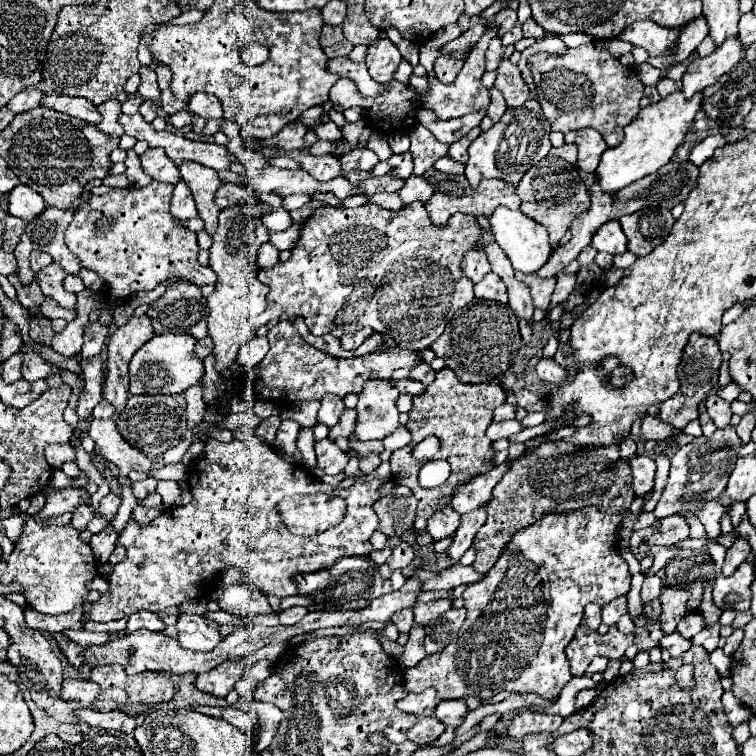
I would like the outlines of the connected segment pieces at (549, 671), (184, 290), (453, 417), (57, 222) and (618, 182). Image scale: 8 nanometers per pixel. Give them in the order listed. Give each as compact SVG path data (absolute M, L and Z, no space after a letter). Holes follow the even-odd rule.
M583 508L571 514L547 514L543 516L539 522L535 522L533 526L519 530L513 540L507 544L507 548L503 550L501 558L497 560L497 564L487 572L487 576L481 582L469 584L469 588L463 592L463 600L465 600L465 608L467 608L467 618L459 630L459 636L455 642L451 642L449 646L445 646L441 652L427 656L425 660L421 660L419 666L411 668L405 672L405 686L407 690L419 694L425 688L435 688L437 690L437 700L451 700L451 698L469 698L469 696L477 696L477 698L485 698L485 692L495 692L497 682L501 682L503 688L511 688L511 692L517 694L527 694L533 692L537 696L541 696L543 700L555 700L561 692L561 688L571 680L571 672L569 672L569 664L565 658L565 648L571 642L581 618L583 618L583 608L589 602L599 602L601 606L609 604L611 600L625 596L631 590L631 574L627 570L627 562L621 558L617 544L615 544L615 528L619 526L619 522L623 520L623 514L603 514L597 508Z
M187 280L173 282L159 300L149 304L147 316L153 322L155 334L173 332L173 334L191 334L193 338L207 336L207 316L209 316L207 298L201 294L199 286L195 286L195 284L187 282Z
M445 368L441 372L437 372L437 378L433 384L427 386L425 394L415 396L413 398L413 410L409 412L409 420L407 420L407 430L411 432L411 442L401 448L395 450L391 456L391 472L393 472L393 482L395 484L403 484L409 486L415 494L415 498L419 500L417 506L417 520L415 520L415 532L425 534L427 528L427 520L443 506L451 504L457 486L467 484L467 480L485 474L489 470L495 468L495 450L493 450L493 442L487 440L485 430L489 428L491 420L493 420L493 410L497 406L501 406L503 400L503 388L497 382L489 382L489 384L463 384L453 370ZM427 436L437 436L441 442L441 448L437 452L437 460L447 460L451 464L451 476L445 484L437 486L437 488L423 488L419 486L419 468L425 464L423 460L413 458L413 446L419 444L423 438Z
M49 206L37 220L33 220L33 222L27 224L27 228L25 228L25 232L23 232L23 236L21 236L21 242L19 242L17 248L13 250L13 256L17 258L17 270L15 270L15 274L17 274L21 286L31 284L31 280L33 280L33 272L31 272L31 268L29 268L29 252L31 252L31 250L43 250L43 252L51 254L53 260L59 262L67 274L73 274L73 276L79 274L81 264L79 264L77 256L75 256L75 254L65 246L65 242L63 242L63 232L67 230L67 226L69 226L69 222L71 222L75 210L76 209L57 210L57 208L51 208L51 206Z
M681 90L669 94L667 98L661 98L657 104L649 104L639 110L639 114L633 118L631 124L625 126L625 140L615 146L607 148L601 156L601 164L597 168L599 184L605 192L615 194L617 190L629 186L635 180L641 180L647 174L657 172L663 164L671 160L677 146L681 146L689 126L695 120L695 114L701 110L703 92L697 92L691 98L685 98Z

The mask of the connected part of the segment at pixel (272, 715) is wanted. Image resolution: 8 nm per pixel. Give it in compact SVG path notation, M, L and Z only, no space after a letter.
M253 700L251 706L259 712L259 724L261 724L261 738L259 738L259 750L267 748L279 728L279 722L283 720L283 712L275 708L275 704L265 704Z

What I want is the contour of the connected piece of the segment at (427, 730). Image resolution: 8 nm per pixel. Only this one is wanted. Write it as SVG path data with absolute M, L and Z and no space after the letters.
M419 718L419 722L407 732L407 738L413 740L419 746L427 746L435 742L437 738L445 731L446 726L440 721L431 718Z

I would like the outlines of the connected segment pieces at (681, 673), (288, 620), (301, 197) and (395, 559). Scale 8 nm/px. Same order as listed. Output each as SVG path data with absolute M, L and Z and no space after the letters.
M685 664L685 666L681 666L677 670L677 680L679 680L683 690L691 690L693 688L693 668L691 668L691 664Z
M293 606L293 608L287 608L281 612L281 624L289 626L289 624L297 624L305 614L309 614L307 608L299 608L299 606Z
M291 194L283 198L282 207L288 211L302 207L311 200L307 194Z
M401 542L401 546L397 546L397 548L391 552L391 556L387 558L387 564L389 564L391 570L401 570L401 568L409 566L413 558L415 558L413 548L411 548L407 542Z

